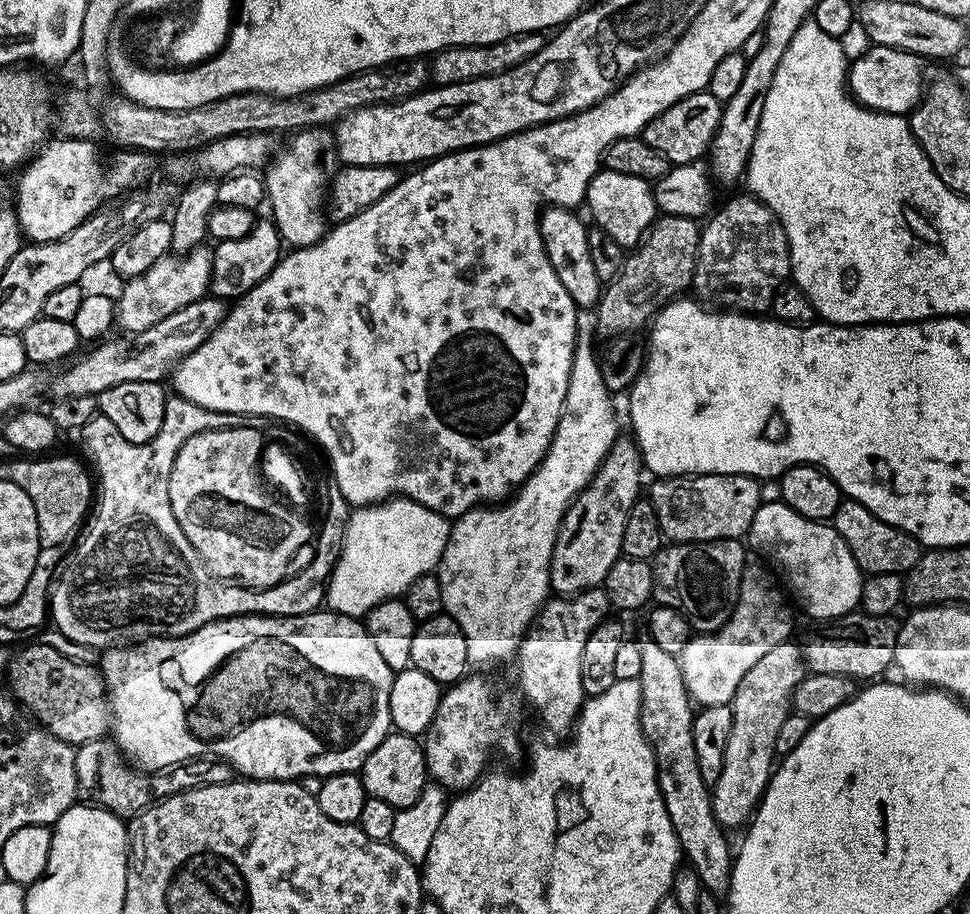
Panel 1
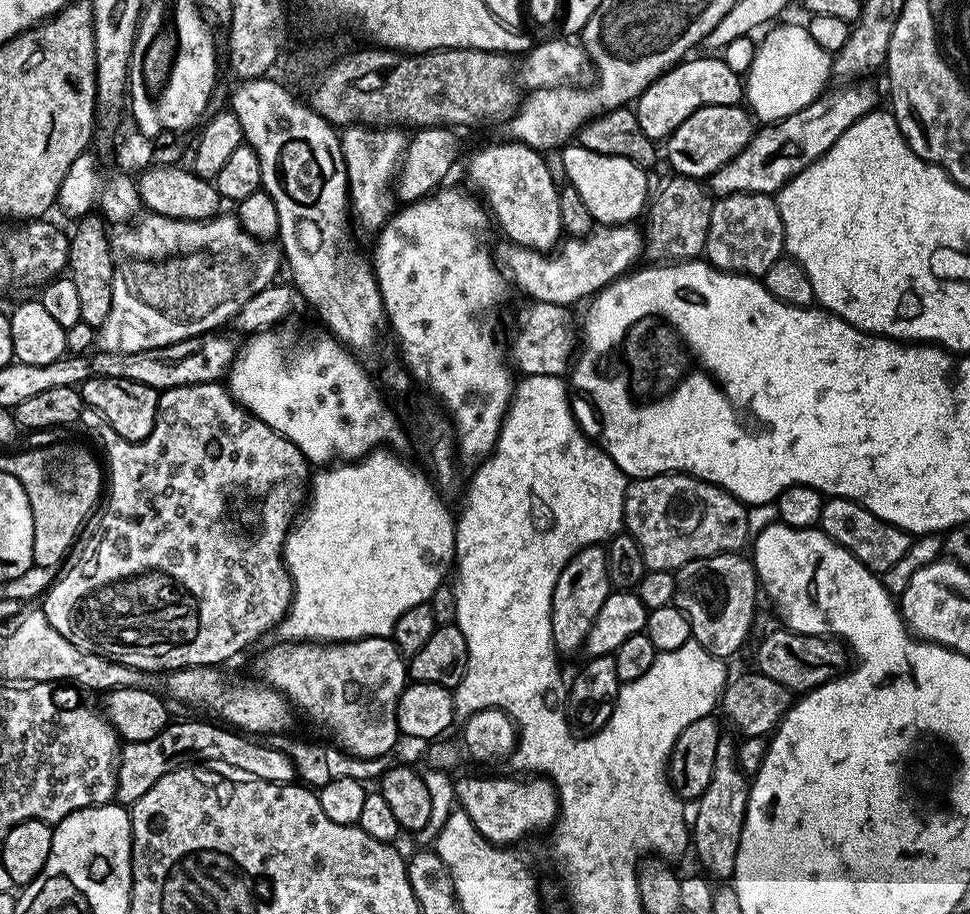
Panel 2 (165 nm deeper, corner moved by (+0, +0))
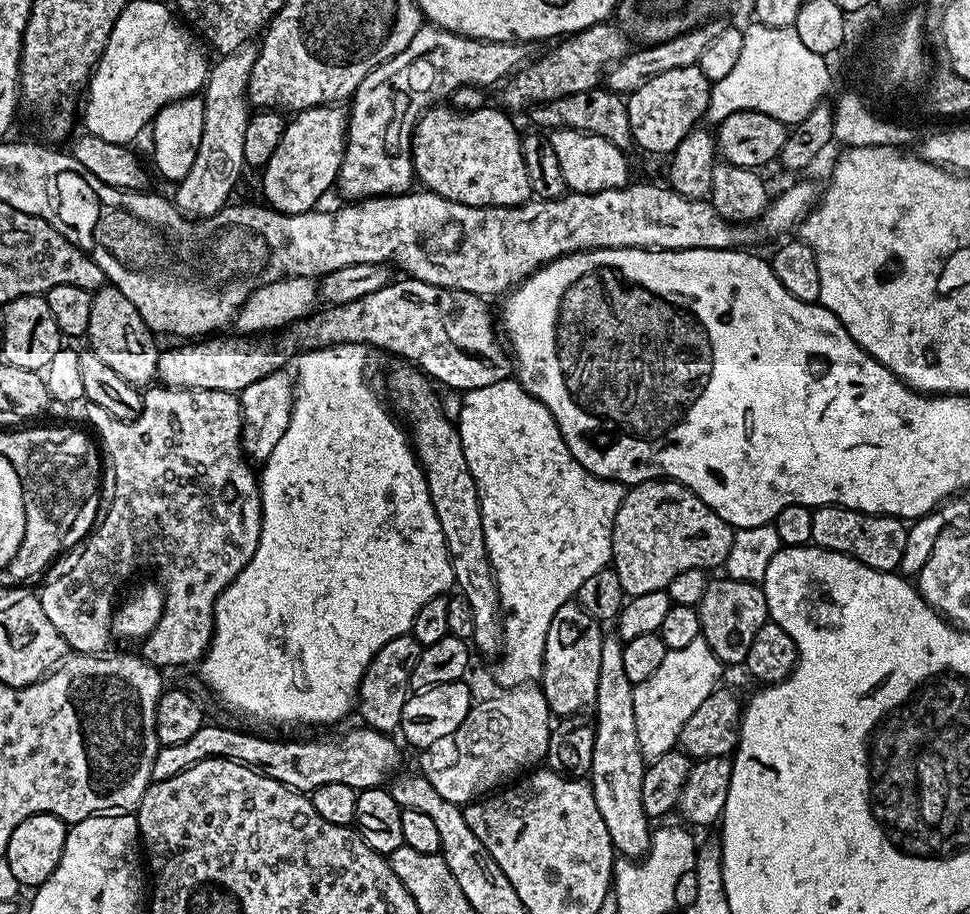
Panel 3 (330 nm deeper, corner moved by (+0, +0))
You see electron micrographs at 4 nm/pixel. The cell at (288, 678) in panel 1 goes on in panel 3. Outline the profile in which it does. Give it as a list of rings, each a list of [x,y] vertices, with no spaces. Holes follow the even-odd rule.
[[[411,634],[399,636],[386,642],[386,646],[378,650],[378,654],[370,662],[368,669],[364,671],[358,693],[358,712],[360,708],[360,716],[364,719],[361,721],[367,727],[373,728],[375,732],[392,734],[399,729],[402,706],[408,701],[410,695],[408,687],[410,674],[414,670],[414,662],[418,662],[420,649],[420,643]]]

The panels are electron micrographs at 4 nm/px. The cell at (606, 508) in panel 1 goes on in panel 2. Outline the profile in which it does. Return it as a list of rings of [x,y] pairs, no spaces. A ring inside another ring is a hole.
[[[600,546],[583,548],[570,558],[562,574],[558,574],[552,599],[552,641],[556,643],[557,653],[579,653],[583,649],[586,634],[590,634],[590,626],[594,626],[594,618],[598,618],[602,602],[606,602],[610,585],[604,553],[605,549]]]

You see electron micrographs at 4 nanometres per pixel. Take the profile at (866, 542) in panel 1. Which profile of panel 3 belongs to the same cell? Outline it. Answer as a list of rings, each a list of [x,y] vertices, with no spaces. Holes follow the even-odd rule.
[[[821,504],[812,513],[812,544],[843,556],[854,558],[879,572],[896,572],[902,562],[902,550],[906,547],[908,524],[897,516],[879,516],[869,512],[859,512],[853,508],[844,508],[841,504]]]

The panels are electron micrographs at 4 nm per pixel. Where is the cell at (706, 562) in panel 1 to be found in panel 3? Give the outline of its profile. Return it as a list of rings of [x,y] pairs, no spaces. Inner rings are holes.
[[[729,578],[709,579],[706,594],[702,594],[698,611],[701,637],[708,643],[710,650],[714,650],[714,654],[724,666],[743,665],[746,654],[750,654],[754,634],[758,634],[758,630],[762,630],[762,626],[770,620],[763,587],[759,583]]]

